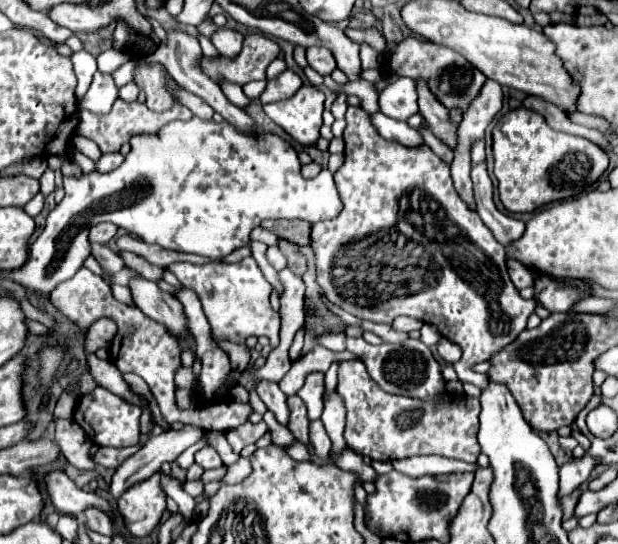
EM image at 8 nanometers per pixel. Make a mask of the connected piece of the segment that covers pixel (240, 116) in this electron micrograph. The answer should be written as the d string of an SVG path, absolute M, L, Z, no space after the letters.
M177 30L169 32L169 34L167 34L167 40L165 40L165 42L163 42L163 44L161 44L151 56L141 58L141 60L131 60L131 62L123 64L117 72L113 72L113 80L115 80L115 84L117 84L119 88L125 86L127 82L133 80L137 64L153 64L153 62L163 64L163 66L169 70L169 74L173 76L173 80L175 80L181 88L185 88L185 90L197 94L199 98L203 98L203 100L205 100L215 112L219 112L219 114L221 114L227 122L231 122L233 126L241 128L241 130L251 130L251 128L253 128L255 122L253 122L253 120L251 120L251 118L249 118L239 106L233 106L233 104L225 98L225 94L221 92L219 84L217 84L215 80L211 80L211 78L199 68L199 62L201 62L201 46L199 46L199 40L197 40L197 38L193 38L193 36L185 34L185 32L177 32Z

